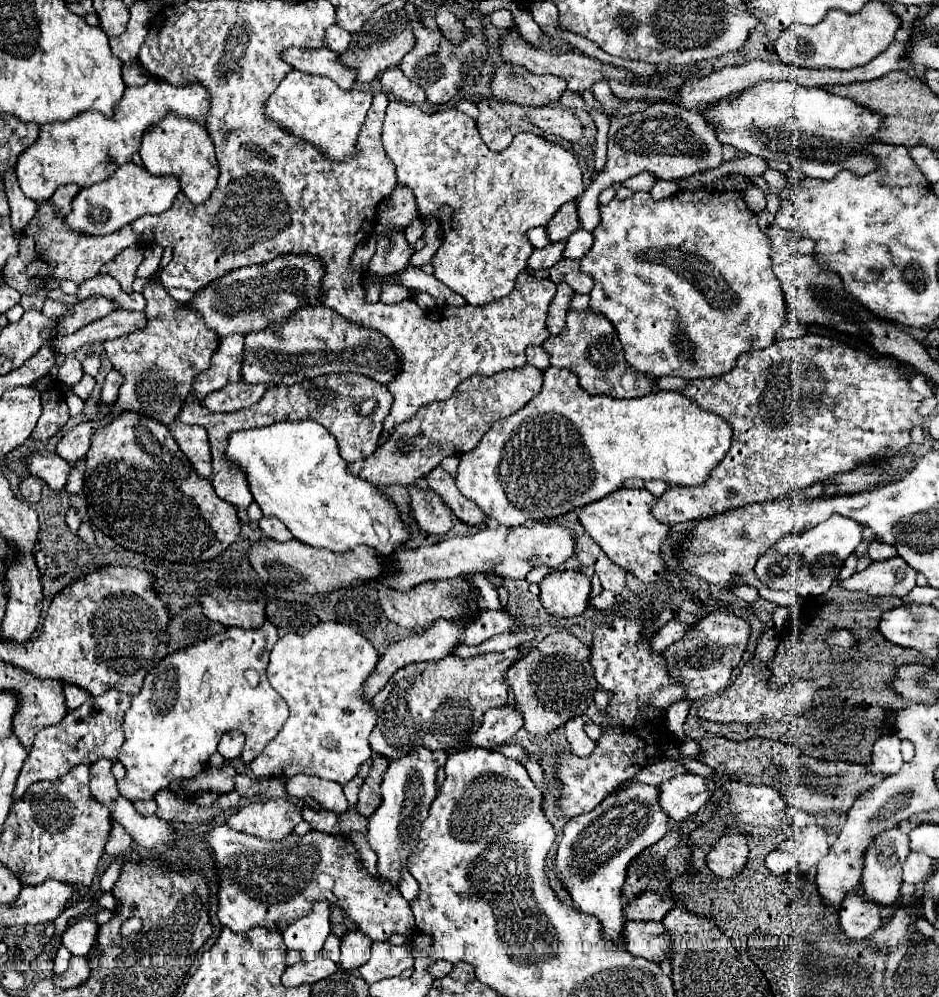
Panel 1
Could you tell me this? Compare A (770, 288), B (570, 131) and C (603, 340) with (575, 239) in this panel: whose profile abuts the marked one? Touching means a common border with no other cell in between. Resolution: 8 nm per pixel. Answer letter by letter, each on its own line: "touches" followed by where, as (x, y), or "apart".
A: touches (590, 248)
B: apart
C: apart

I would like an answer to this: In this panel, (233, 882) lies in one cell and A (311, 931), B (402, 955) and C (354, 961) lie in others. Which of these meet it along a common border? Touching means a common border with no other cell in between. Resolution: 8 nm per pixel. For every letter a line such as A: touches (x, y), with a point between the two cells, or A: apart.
A: touches (309, 913)
B: touches (380, 940)
C: touches (365, 934)

